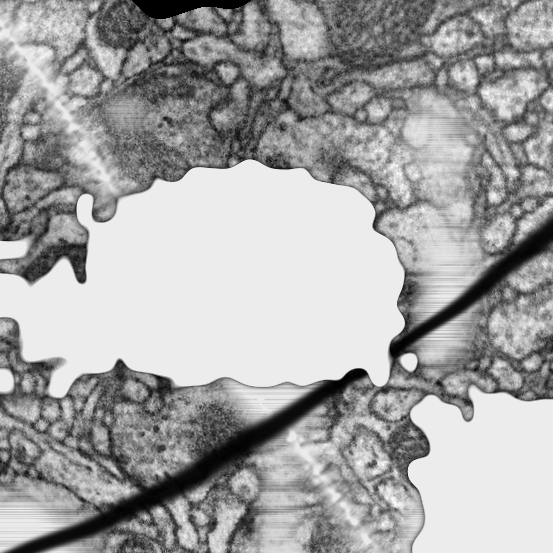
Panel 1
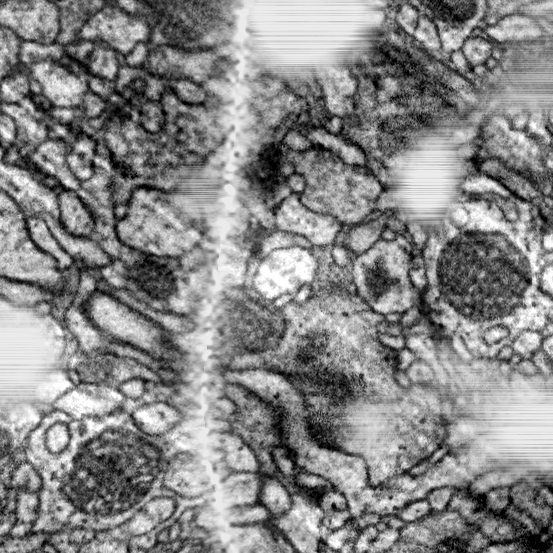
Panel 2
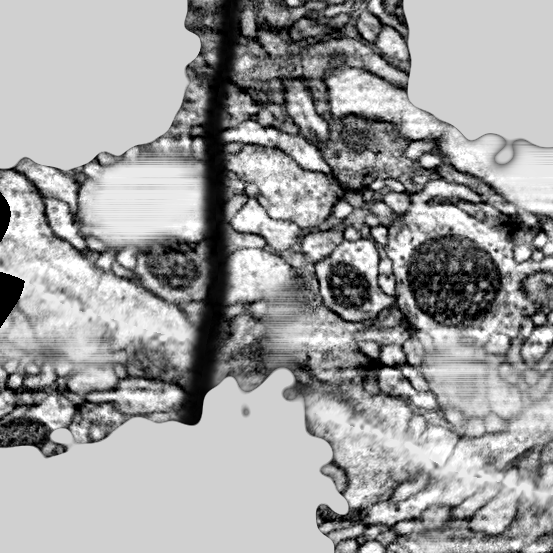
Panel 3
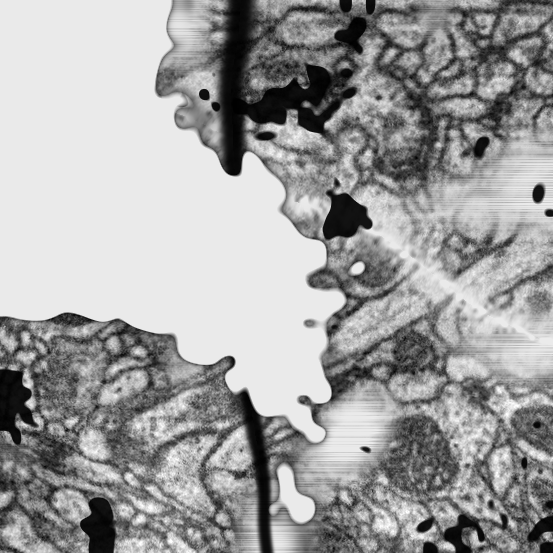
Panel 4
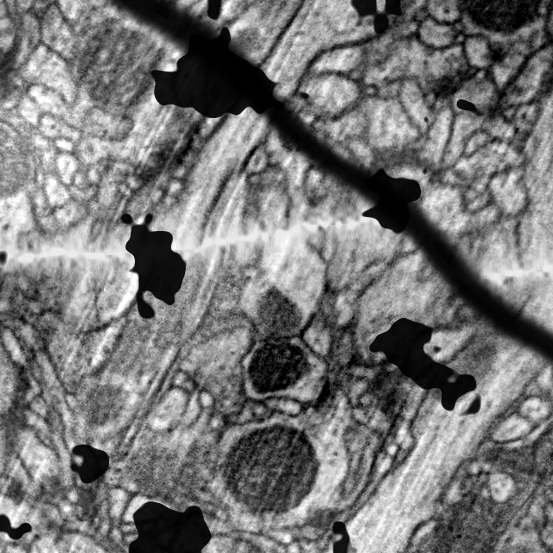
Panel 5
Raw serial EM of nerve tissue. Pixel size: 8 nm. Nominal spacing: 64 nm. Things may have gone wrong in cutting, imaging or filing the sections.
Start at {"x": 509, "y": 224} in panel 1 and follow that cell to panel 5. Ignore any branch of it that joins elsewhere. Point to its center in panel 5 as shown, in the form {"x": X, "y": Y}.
{"x": 333, "y": 94}

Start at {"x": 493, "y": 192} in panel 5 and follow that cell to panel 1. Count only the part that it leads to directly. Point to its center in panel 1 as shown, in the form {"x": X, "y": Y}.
{"x": 457, "y": 35}

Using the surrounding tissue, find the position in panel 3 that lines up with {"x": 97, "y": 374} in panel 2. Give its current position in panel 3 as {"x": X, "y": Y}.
{"x": 141, "y": 366}

